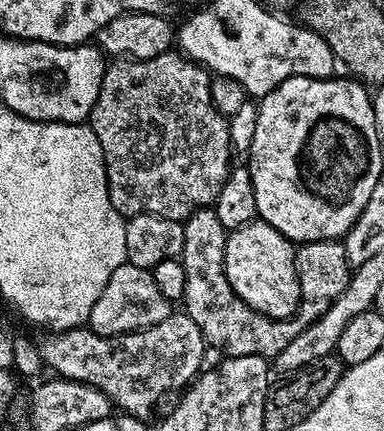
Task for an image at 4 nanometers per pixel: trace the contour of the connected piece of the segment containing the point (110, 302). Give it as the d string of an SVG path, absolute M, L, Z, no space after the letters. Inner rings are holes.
M126 264L111 272L111 280L107 280L107 288L103 288L99 300L95 300L95 308L91 308L87 326L99 336L106 338L145 330L149 326L159 324L159 320L167 320L169 313L171 313L171 304L167 296L163 296L163 292L159 292L159 287L155 285L153 271Z

